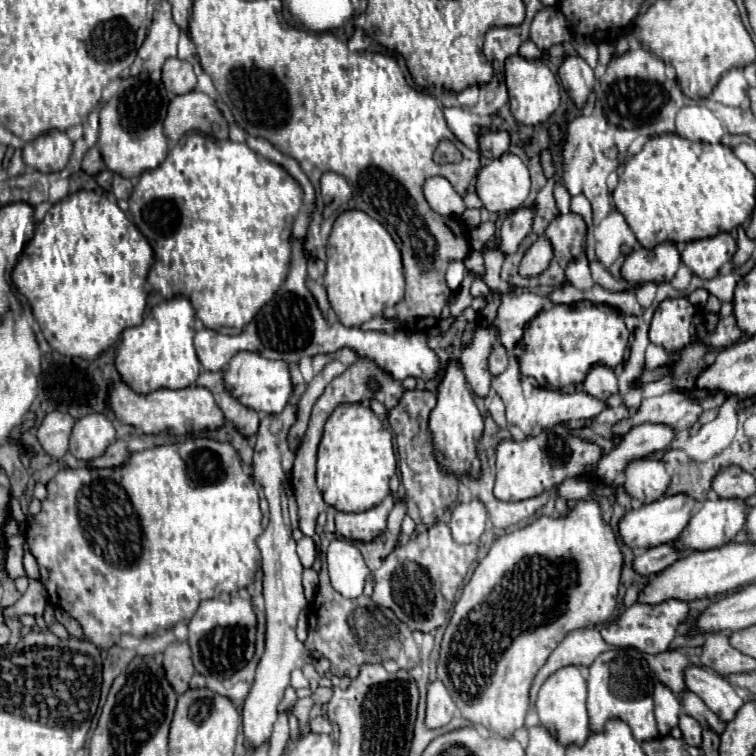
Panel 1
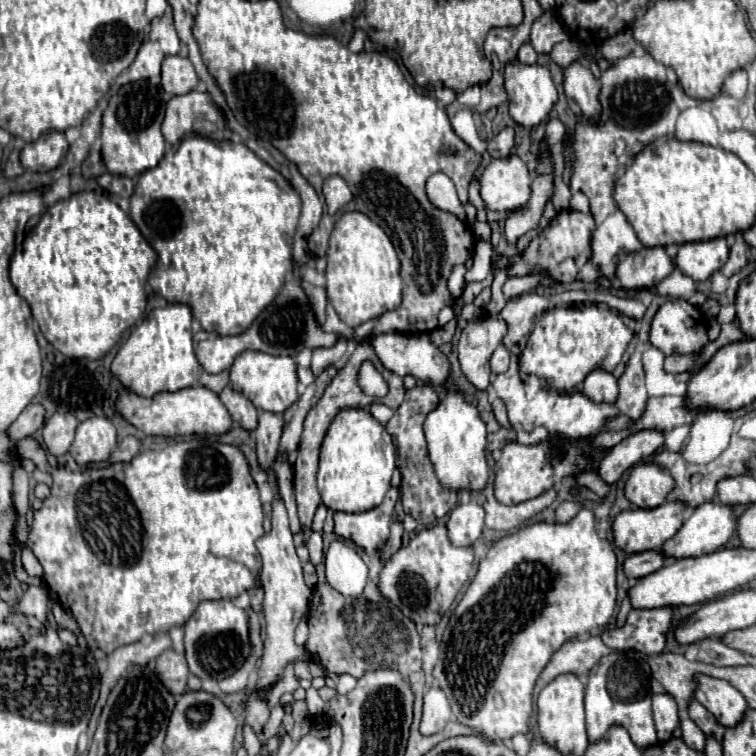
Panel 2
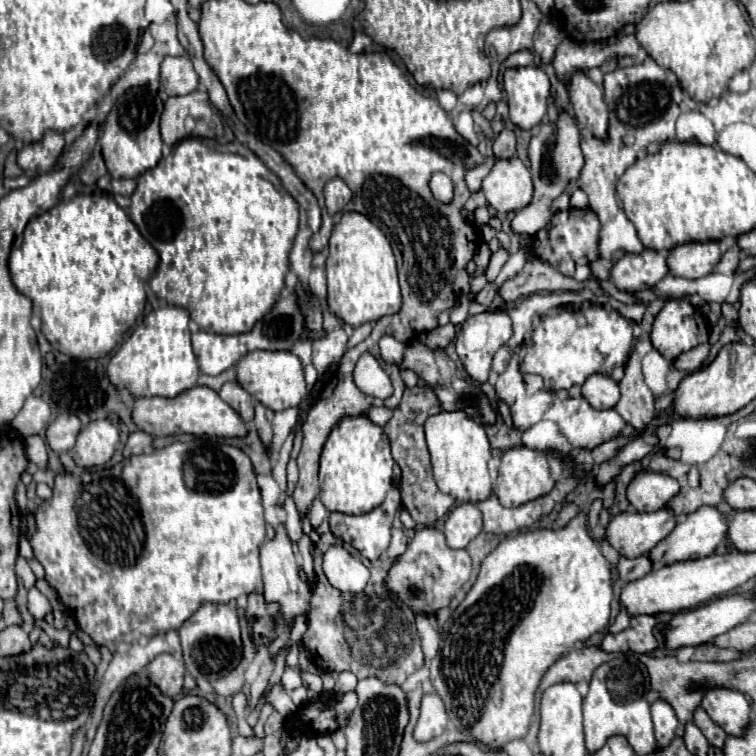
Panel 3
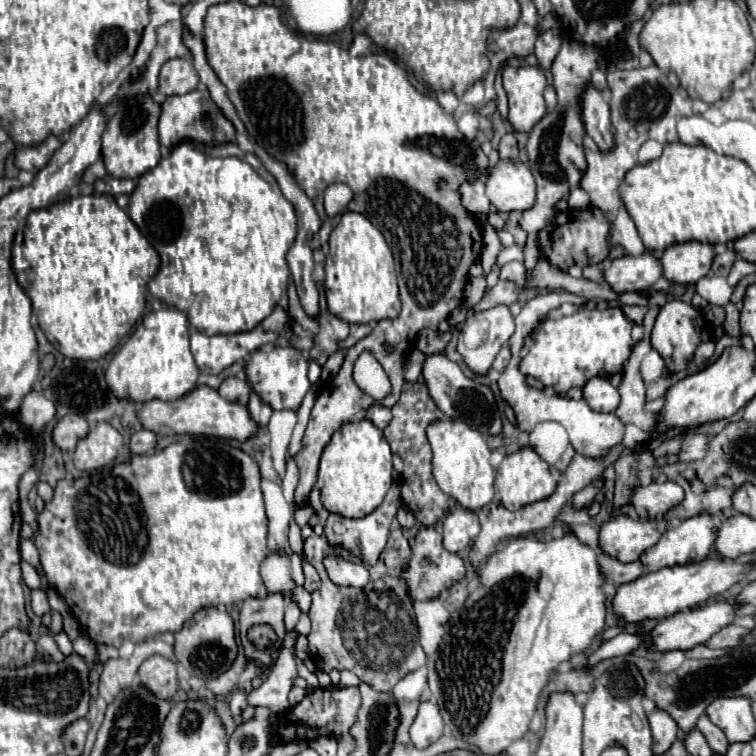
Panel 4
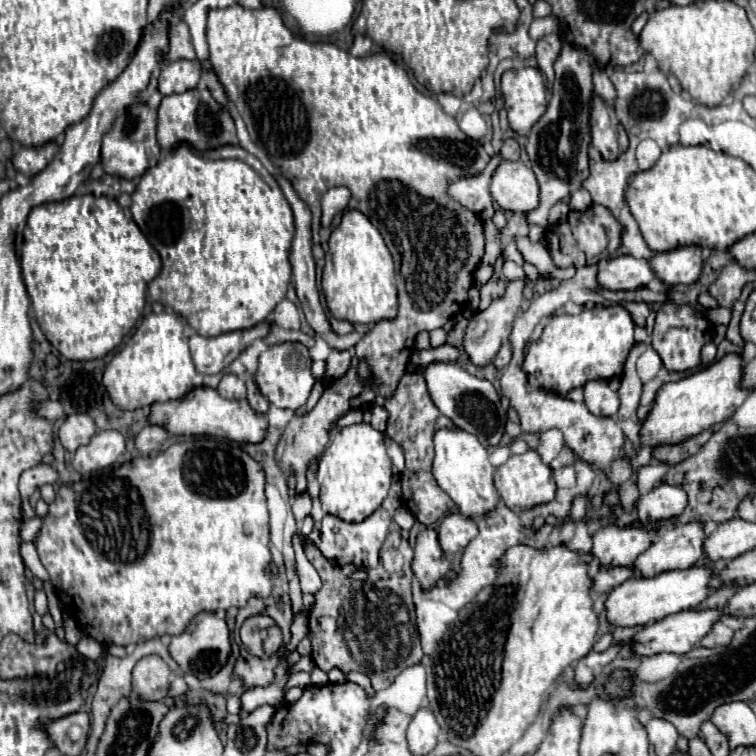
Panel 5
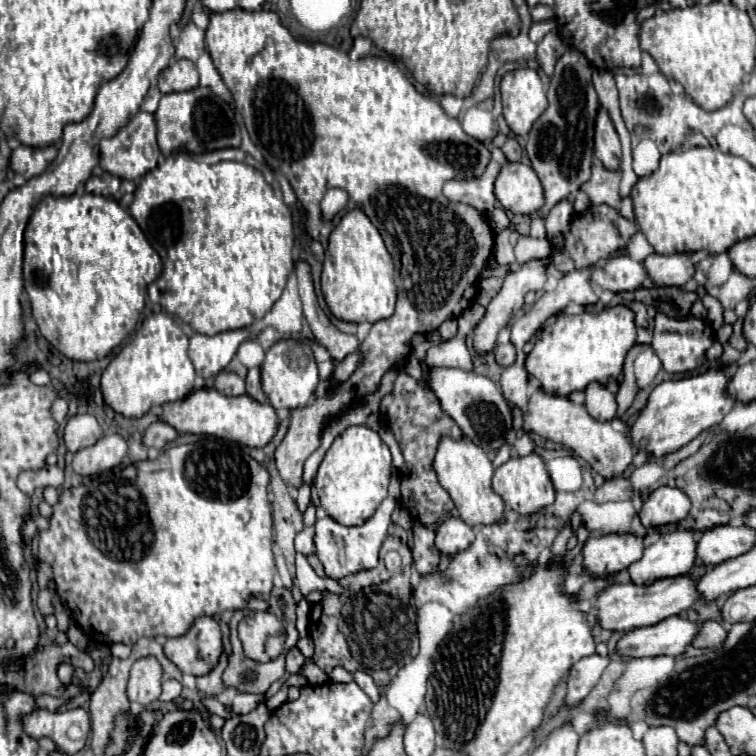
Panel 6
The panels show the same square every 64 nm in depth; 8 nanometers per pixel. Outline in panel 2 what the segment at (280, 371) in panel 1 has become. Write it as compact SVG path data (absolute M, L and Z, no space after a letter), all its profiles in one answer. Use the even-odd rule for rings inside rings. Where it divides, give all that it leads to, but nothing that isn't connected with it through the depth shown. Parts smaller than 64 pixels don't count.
M248 350L240 354L232 364L230 380L232 388L246 394L258 410L280 414L298 400L298 372L292 356L268 356L266 352Z

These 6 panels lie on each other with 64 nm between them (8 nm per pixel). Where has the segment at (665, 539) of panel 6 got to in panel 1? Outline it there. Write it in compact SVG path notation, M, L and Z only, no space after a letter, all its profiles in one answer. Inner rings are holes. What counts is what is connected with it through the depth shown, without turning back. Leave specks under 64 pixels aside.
M706 500L688 522L688 528L684 528L680 538L672 544L676 544L676 548L684 548L684 552L728 544L744 528L746 512L748 508L742 500Z

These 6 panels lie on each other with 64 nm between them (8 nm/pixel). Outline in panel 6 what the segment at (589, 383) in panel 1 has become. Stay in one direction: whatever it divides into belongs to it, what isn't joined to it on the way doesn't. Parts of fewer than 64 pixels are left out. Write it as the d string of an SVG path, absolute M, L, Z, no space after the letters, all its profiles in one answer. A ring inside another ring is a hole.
M590 384L586 388L586 410L592 418L608 422L616 416L616 398L604 386Z

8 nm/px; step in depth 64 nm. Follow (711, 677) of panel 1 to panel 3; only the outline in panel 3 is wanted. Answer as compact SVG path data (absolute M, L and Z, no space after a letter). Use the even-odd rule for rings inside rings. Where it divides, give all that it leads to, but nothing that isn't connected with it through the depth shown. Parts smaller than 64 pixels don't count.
M708 690L702 708L728 736L744 736L752 718L748 698L734 690Z

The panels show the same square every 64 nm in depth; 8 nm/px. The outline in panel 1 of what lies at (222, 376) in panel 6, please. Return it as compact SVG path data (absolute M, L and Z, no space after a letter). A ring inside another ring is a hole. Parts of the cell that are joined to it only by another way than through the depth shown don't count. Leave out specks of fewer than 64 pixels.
M222 392L220 396L220 408L226 416L226 420L234 422L236 428L248 438L252 434L258 432L258 424L260 424L260 416L256 410L240 404L230 392Z

